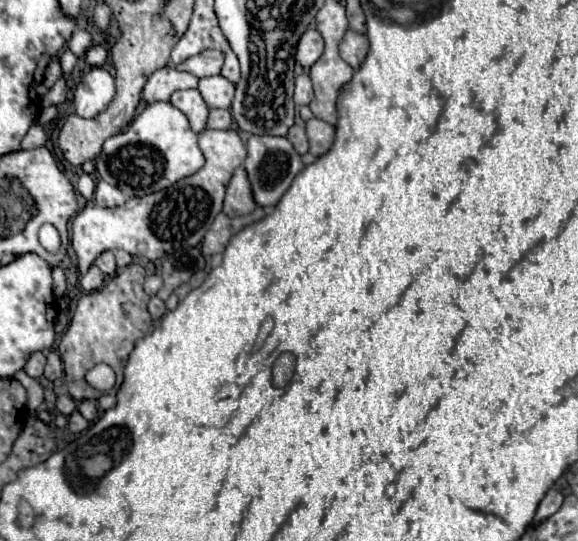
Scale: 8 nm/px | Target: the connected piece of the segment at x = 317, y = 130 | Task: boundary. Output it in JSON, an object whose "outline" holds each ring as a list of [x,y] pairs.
{"outline":[[[312,117],[312,119],[306,121],[306,137],[308,137],[308,143],[310,143],[310,153],[314,157],[320,157],[334,143],[334,127],[328,125],[326,121]]]}

